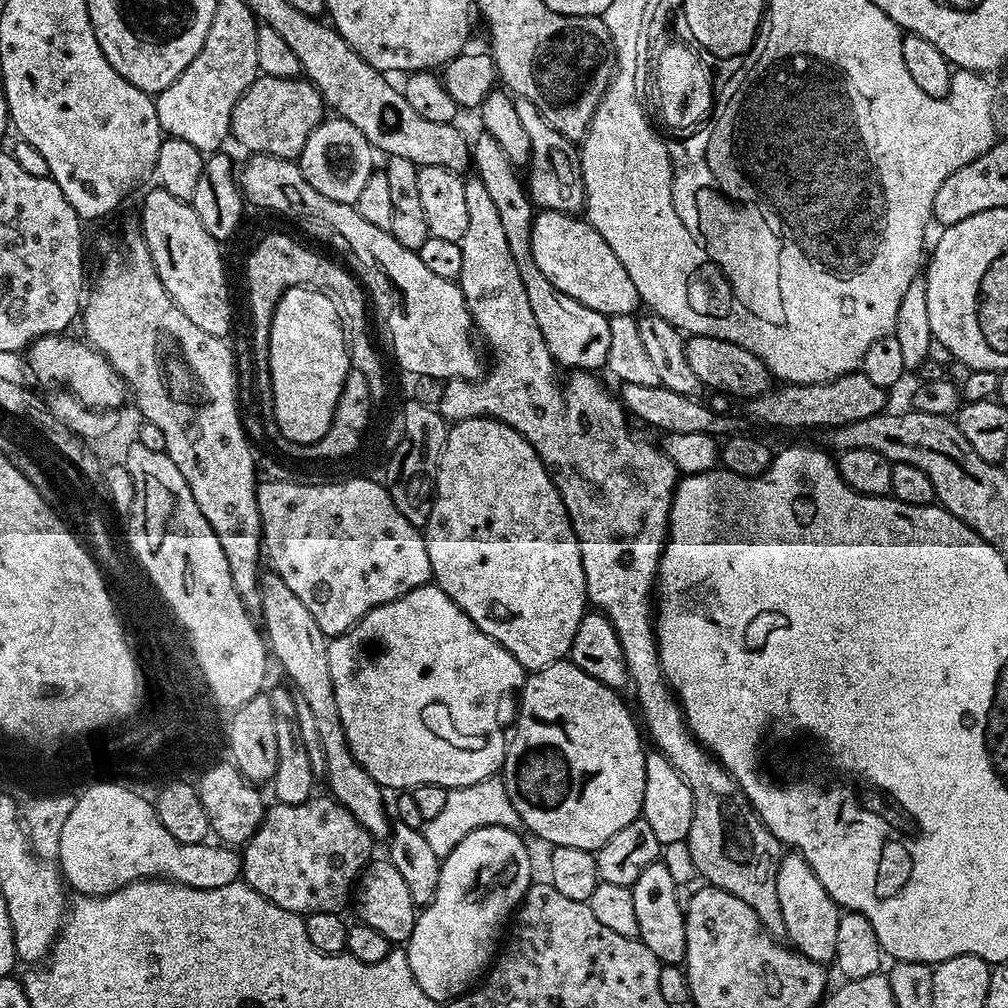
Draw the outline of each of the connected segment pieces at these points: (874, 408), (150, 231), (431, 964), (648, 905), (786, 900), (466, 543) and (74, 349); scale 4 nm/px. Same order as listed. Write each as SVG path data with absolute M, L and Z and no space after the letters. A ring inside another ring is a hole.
M859 370L848 372L821 384L781 383L769 387L761 396L753 396L747 401L744 412L756 424L764 428L820 428L831 430L858 422L862 418L879 416L889 407L889 393L874 386L870 378Z
M152 186L144 196L144 205L140 208L138 217L140 231L144 234L144 241L150 250L150 258L154 262L154 270L158 270L158 278L162 286L166 286L166 294L194 322L194 326L206 330L206 334L227 337L232 328L232 300L228 297L228 272L224 269L224 256L220 253L221 245L202 226L198 214L191 203L174 198L164 188Z
M482 826L466 834L466 838L462 838L462 842L458 842L458 846L454 846L454 850L441 859L438 890L430 903L419 909L414 922L414 934L410 934L406 941L408 971L414 982L422 986L426 998L437 1002L457 1000L481 979L482 970L493 963L502 944L500 931L504 923L506 928L510 917L528 893L529 886L534 883L532 856L520 834L513 828Z
M663 862L646 866L630 887L634 894L634 911L638 914L638 939L660 959L661 965L683 965L686 954L685 908L678 906L680 890L674 878L670 878L670 870L666 870Z
M795 850L781 855L780 858L780 865L778 866L778 902L782 906L782 919L786 921L787 943L806 958L825 966L831 965L836 959L838 922L842 915L842 909L839 904L834 902L834 898L830 898L830 894L822 886L822 882L818 882L818 874L814 874L814 870L808 865L806 858Z
M481 418L478 420L457 420L448 429L448 441L444 453L440 455L440 467L436 469L436 495L432 501L428 524L422 530L426 554L430 558L432 580L442 589L464 613L490 638L494 638L512 655L525 670L545 668L565 659L574 642L575 631L586 613L588 591L582 570L582 554L578 550L578 538L572 529L566 506L560 492L554 486L550 474L538 458L534 446L510 426L497 420Z
M64 334L43 336L28 345L26 349L26 368L40 380L52 386L63 386L76 396L87 408L97 410L119 410L126 404L126 385L110 362L101 352L83 339L67 340Z

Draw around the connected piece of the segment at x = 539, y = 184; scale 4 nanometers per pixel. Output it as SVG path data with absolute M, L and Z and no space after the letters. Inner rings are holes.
M517 99L516 109L518 110L518 118L522 118L522 126L526 126L526 134L530 134L532 159L530 161L530 167L526 172L526 175L528 175L528 178L526 176L526 189L533 205L537 209L547 210L549 212L583 213L586 208L584 173L580 170L580 157L577 149L574 147L573 141L568 140L562 134L558 134L558 130L554 130L550 126L550 122L546 122L546 118L542 118L542 114L536 109L534 102Z

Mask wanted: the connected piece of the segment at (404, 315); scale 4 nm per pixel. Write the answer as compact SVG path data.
M252 154L247 158L249 160L245 162L244 169L242 167L239 169L238 183L245 201L251 207L253 204L256 208L265 208L266 211L277 212L280 216L297 216L300 220L313 220L314 223L320 224L321 229L329 228L342 234L342 238L346 238L346 249L356 255L356 260L364 271L363 279L366 281L371 299L374 304L376 299L377 306L384 311L384 324L388 327L389 338L392 339L392 352L396 355L397 362L410 375L429 376L432 380L440 380L439 382L475 380L481 375L480 352L472 345L472 336L474 337L472 315L457 281L447 280L439 274L432 273L422 263L417 249L402 246L402 242L398 242L398 238L394 238L387 227L375 225L374 222L364 218L355 204L334 202L334 198L318 194L318 190L314 190L314 186L306 182L295 159L263 154Z

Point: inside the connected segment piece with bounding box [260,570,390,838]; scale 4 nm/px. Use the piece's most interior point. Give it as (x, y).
(297, 642)

